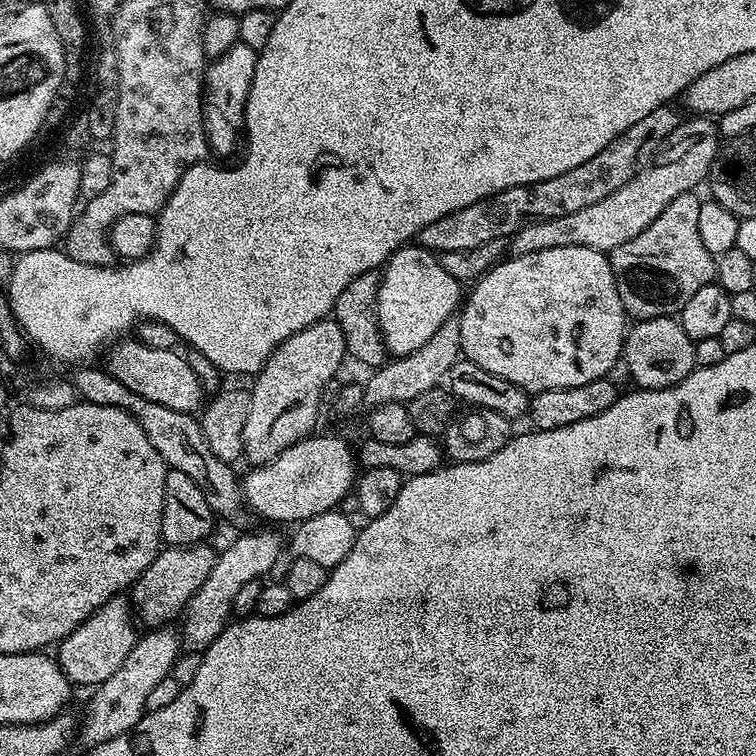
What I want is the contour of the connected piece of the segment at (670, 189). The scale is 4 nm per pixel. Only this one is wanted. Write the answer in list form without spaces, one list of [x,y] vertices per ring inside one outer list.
[[[688,118],[671,132],[662,146],[655,149],[656,157],[652,164],[645,163],[614,194],[586,206],[586,210],[577,210],[575,214],[566,214],[562,218],[550,218],[546,222],[528,224],[511,237],[510,252],[513,256],[534,254],[538,250],[554,250],[554,246],[586,246],[599,252],[610,254],[622,242],[638,238],[674,198],[699,189],[707,181],[708,171],[716,161],[722,147],[722,136],[717,125],[708,118]]]

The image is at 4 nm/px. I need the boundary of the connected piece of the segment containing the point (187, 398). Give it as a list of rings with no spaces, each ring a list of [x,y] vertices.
[[[122,338],[107,349],[107,372],[134,394],[150,402],[161,403],[171,410],[199,413],[206,400],[206,389],[200,375],[193,370],[189,357],[179,356],[172,346],[155,348],[153,344],[146,344],[139,338],[128,339],[132,338]]]

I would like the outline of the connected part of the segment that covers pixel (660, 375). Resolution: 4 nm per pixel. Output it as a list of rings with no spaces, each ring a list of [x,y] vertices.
[[[659,316],[649,320],[636,320],[627,329],[624,337],[622,359],[632,375],[632,384],[637,389],[673,388],[682,378],[696,369],[694,341],[682,330],[676,316]]]

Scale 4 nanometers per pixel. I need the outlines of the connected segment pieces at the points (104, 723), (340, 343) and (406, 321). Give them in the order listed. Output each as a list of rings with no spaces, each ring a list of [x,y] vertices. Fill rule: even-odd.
[[[165,626],[145,631],[137,639],[134,650],[126,654],[126,662],[122,662],[122,666],[118,666],[110,678],[95,686],[92,701],[88,704],[88,713],[84,720],[82,716],[78,724],[78,740],[84,746],[110,742],[110,738],[118,738],[118,734],[129,732],[146,715],[146,694],[154,691],[154,686],[158,686],[162,678],[173,675],[172,667],[182,653],[182,636],[174,629]]]
[[[325,318],[306,326],[306,330],[298,330],[298,334],[276,348],[250,384],[252,401],[244,431],[244,456],[249,465],[269,464],[282,450],[313,435],[315,428],[312,427],[322,410],[322,386],[338,376],[343,360],[346,360],[344,335],[342,326],[338,326],[334,318]]]
[[[405,246],[399,248],[396,253],[383,265],[380,278],[380,289],[378,290],[378,302],[376,313],[380,323],[380,332],[384,335],[384,347],[393,357],[405,356],[418,346],[426,346],[438,327],[442,326],[448,316],[453,315],[462,304],[462,285],[460,281],[450,278],[440,265],[440,256],[419,246]]]

